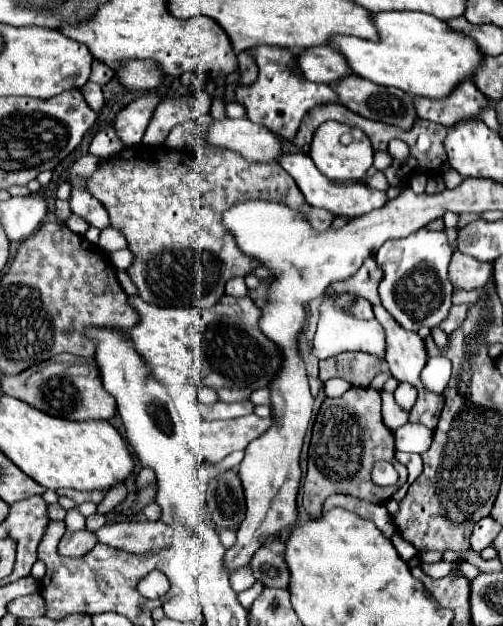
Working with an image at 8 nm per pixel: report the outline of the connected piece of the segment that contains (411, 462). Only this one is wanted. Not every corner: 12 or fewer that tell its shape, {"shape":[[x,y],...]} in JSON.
{"shape":[[412,454],[405,464],[409,470],[409,484],[421,474],[423,464],[419,454]]}

